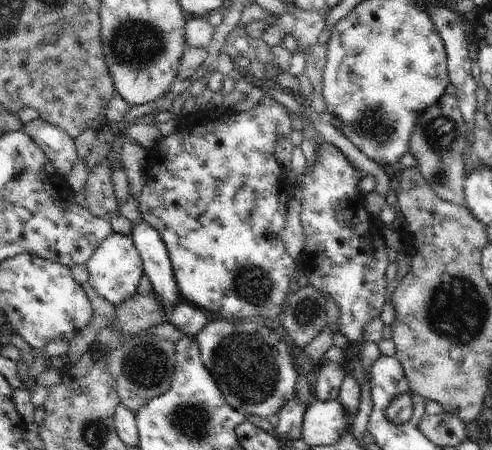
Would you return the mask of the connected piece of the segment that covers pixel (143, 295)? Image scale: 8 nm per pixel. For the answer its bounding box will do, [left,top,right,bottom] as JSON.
[111,276,165,336]

